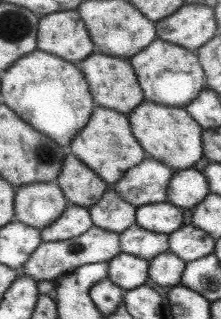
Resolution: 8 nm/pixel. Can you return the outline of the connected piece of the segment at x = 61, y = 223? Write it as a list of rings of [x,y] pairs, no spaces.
[[[68,204],[52,224],[40,230],[40,239],[42,242],[69,240],[81,236],[92,225],[87,208]]]

